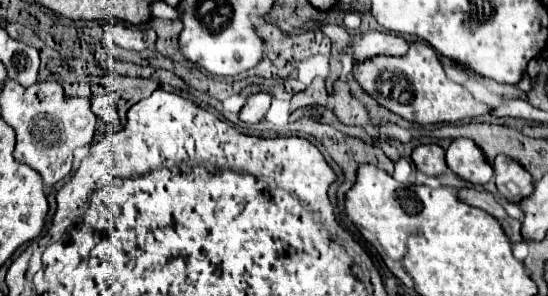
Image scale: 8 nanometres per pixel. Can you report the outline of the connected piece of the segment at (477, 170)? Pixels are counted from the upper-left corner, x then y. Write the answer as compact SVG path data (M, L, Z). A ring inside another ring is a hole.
M458 138L450 144L446 152L446 164L456 176L472 186L486 184L494 174L490 162L484 158L484 154L480 154L480 148L466 138Z

